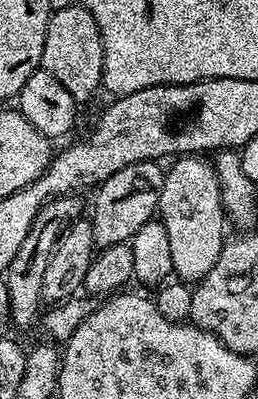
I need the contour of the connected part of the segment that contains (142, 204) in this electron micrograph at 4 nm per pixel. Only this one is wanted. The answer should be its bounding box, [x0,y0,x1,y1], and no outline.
[90,160,165,250]

